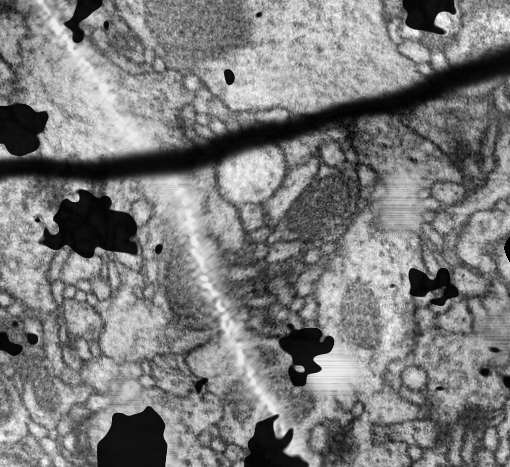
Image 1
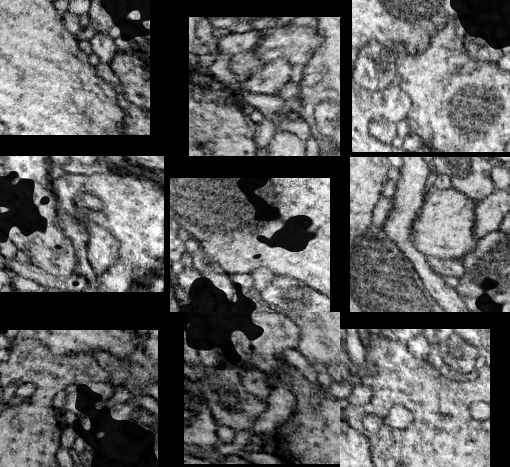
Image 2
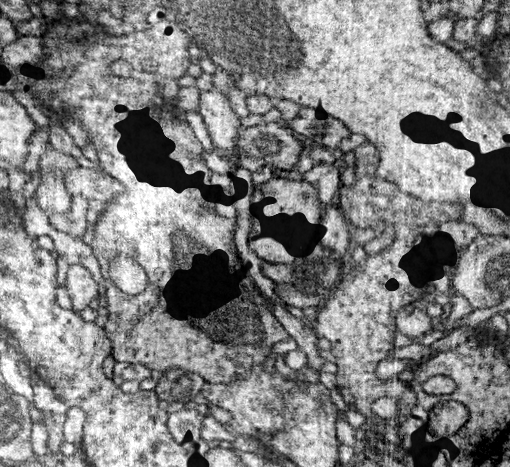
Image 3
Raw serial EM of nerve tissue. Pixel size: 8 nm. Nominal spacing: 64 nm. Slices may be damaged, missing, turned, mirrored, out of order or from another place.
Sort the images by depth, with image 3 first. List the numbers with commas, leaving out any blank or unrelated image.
3, 2, 1

